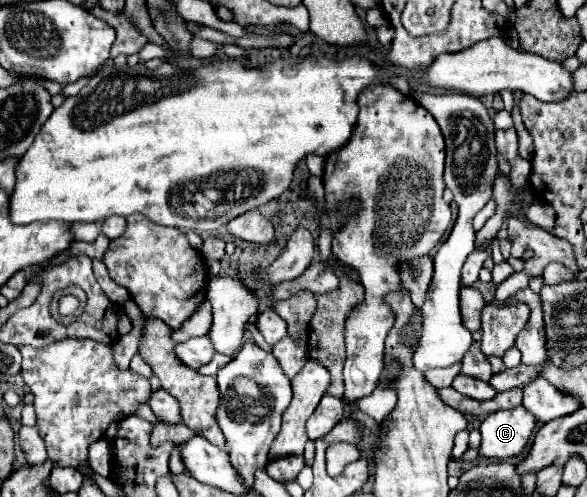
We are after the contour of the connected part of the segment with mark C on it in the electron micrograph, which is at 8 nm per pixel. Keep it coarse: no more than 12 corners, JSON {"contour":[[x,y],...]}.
{"contour":[[524,407],[496,411],[482,425],[480,453],[518,457],[536,417]]}

